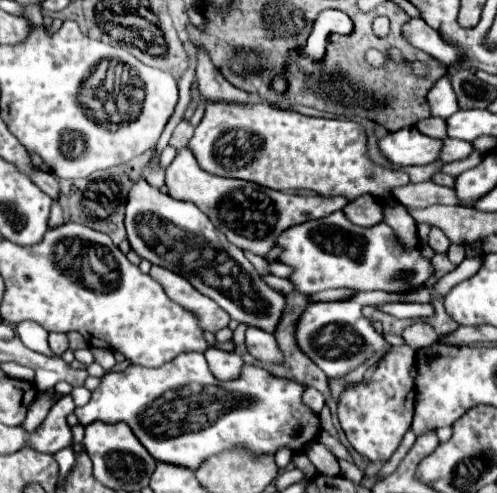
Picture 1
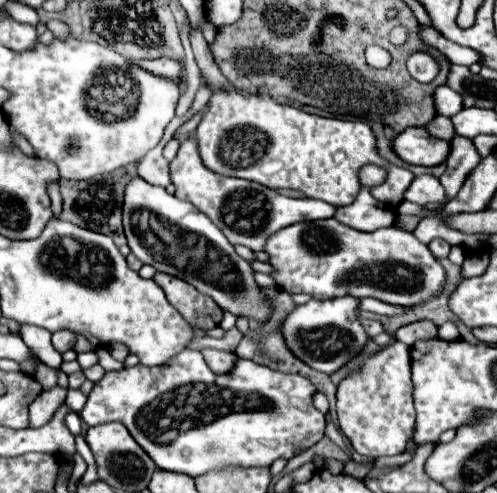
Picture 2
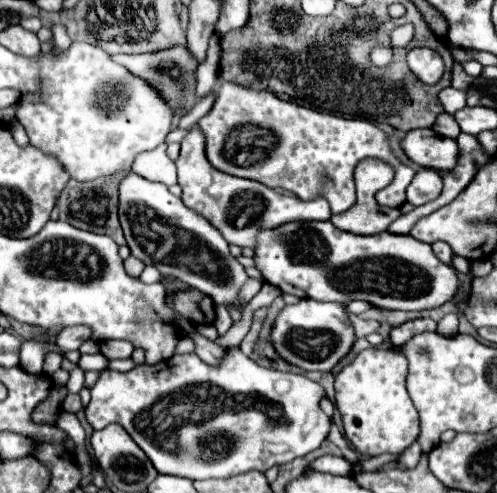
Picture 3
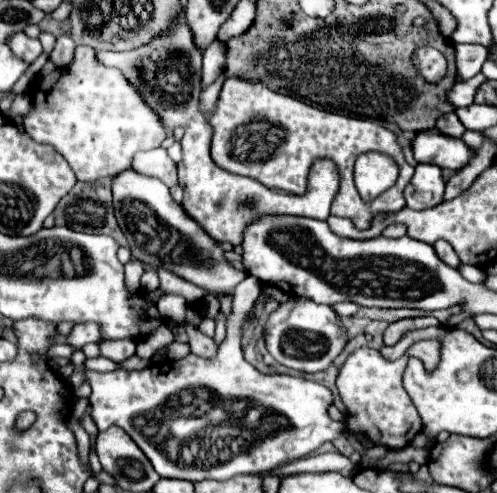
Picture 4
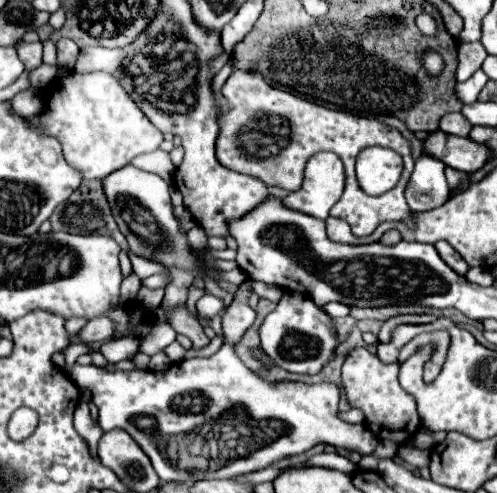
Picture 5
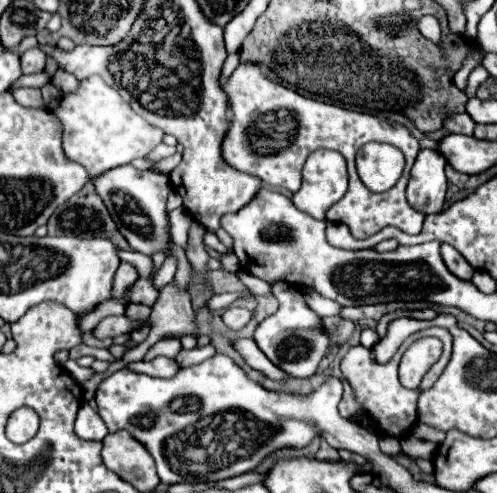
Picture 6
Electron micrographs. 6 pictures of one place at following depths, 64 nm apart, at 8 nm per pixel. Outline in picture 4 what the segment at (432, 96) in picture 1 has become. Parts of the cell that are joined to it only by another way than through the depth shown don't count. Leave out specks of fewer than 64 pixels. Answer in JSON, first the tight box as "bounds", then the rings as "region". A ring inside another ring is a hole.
{"bounds":[450,81,481,108],"region":[[[463,81],[455,83],[450,90],[450,102],[456,108],[469,106],[474,102],[474,96],[481,83],[473,83],[473,81]]]}

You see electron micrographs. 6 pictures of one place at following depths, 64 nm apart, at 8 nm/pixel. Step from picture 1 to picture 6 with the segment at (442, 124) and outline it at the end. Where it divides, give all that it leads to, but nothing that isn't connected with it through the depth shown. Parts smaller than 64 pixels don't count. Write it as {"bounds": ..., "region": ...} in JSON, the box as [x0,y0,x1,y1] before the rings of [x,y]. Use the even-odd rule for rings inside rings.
{"bounds":[444,114,474,134],"region":[[[456,114],[450,116],[444,124],[452,134],[472,134],[474,132],[474,120],[468,114]]]}

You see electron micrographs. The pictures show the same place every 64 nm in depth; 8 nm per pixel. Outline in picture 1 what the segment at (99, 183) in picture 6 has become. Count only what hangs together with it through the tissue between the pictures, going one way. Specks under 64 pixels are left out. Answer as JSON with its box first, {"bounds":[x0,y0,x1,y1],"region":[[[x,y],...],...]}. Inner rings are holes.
{"bounds":[124,178,284,332],"region":[[[140,178],[128,194],[124,224],[128,242],[140,258],[184,276],[198,292],[224,308],[232,320],[274,332],[284,310],[284,294],[268,288],[242,250],[230,244],[192,202],[174,200]]]}

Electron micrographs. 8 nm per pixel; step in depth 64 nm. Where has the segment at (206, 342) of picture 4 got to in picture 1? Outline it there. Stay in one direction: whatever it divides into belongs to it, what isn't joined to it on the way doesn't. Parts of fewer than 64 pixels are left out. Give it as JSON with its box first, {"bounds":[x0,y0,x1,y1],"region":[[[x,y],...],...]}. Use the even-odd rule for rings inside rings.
{"bounds":[204,348,242,380],"region":[[[208,348],[208,352],[204,352],[210,372],[218,378],[218,380],[236,380],[240,376],[242,370],[242,358],[236,352],[222,352],[216,348]]]}

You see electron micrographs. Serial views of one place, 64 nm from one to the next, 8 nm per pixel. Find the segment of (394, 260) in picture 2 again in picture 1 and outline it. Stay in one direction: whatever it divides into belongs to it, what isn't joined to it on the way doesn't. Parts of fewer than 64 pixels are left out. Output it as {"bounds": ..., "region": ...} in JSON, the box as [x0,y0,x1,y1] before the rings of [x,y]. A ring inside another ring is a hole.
{"bounds":[276,212,434,294],"region":[[[334,212],[326,218],[296,224],[276,238],[276,246],[282,248],[276,262],[282,262],[294,270],[288,280],[292,282],[294,290],[302,294],[314,294],[314,292],[330,290],[330,288],[350,288],[356,292],[382,290],[388,294],[404,294],[404,292],[426,286],[426,282],[434,276],[434,266],[428,258],[420,254],[420,246],[414,246],[412,250],[404,248],[402,240],[396,238],[396,232],[392,232],[388,224],[378,224],[372,228],[354,226],[350,220],[346,220],[344,212]]]}

